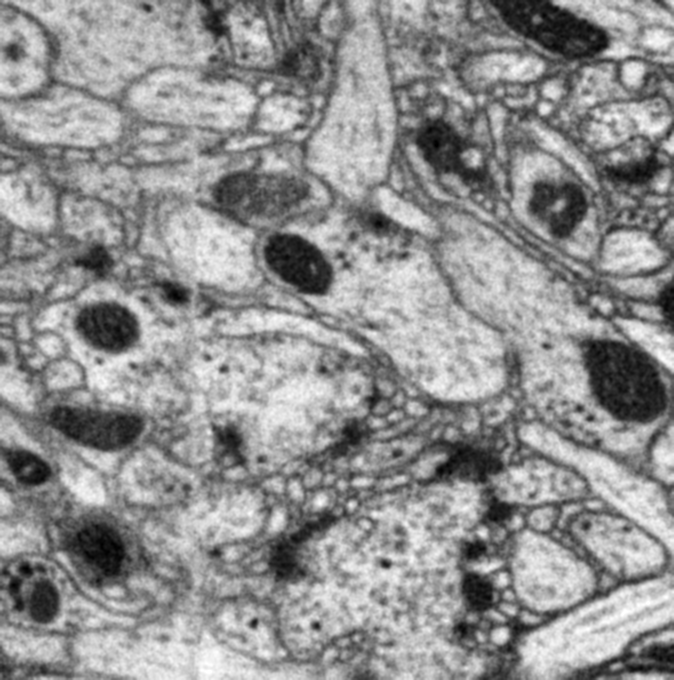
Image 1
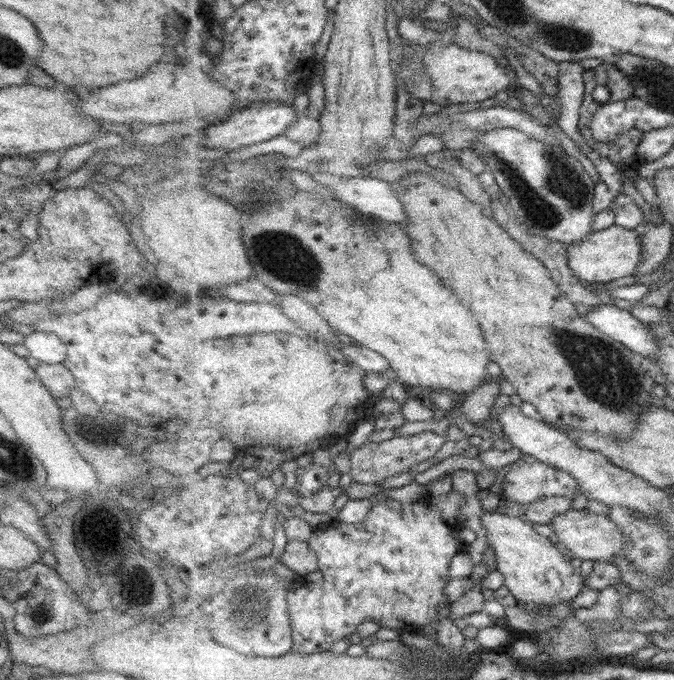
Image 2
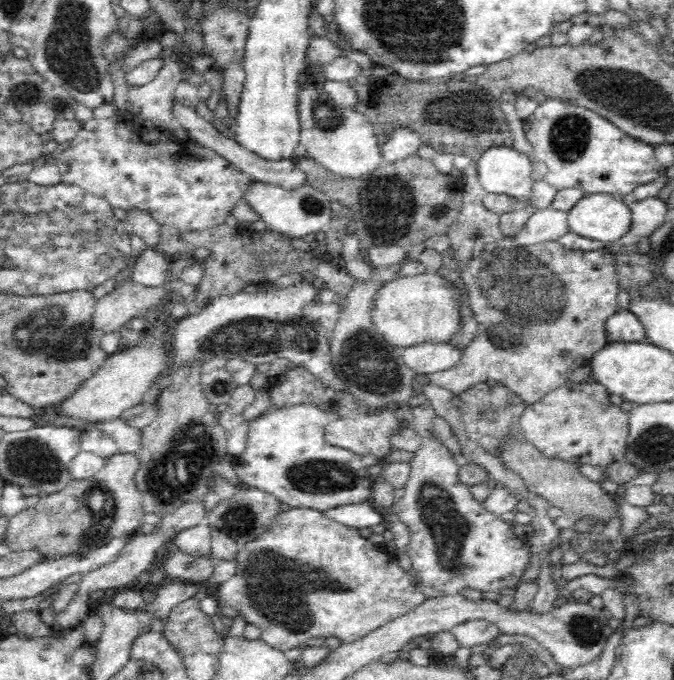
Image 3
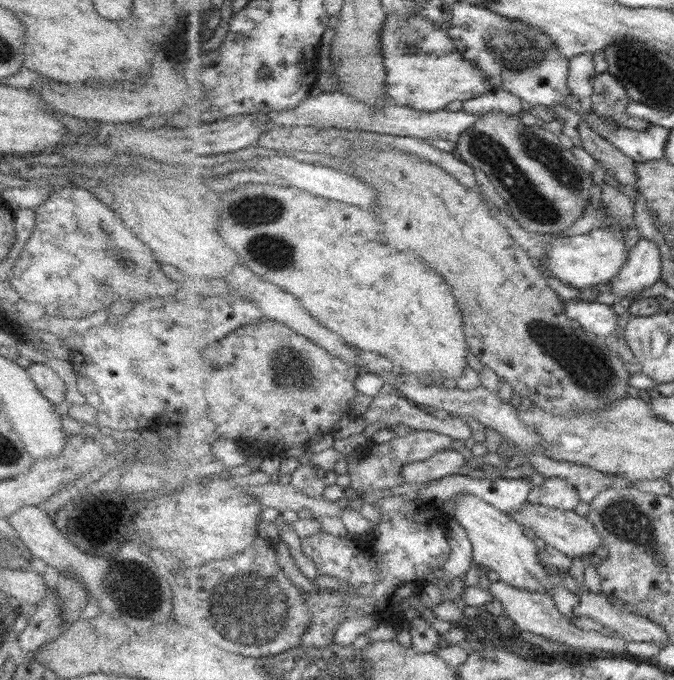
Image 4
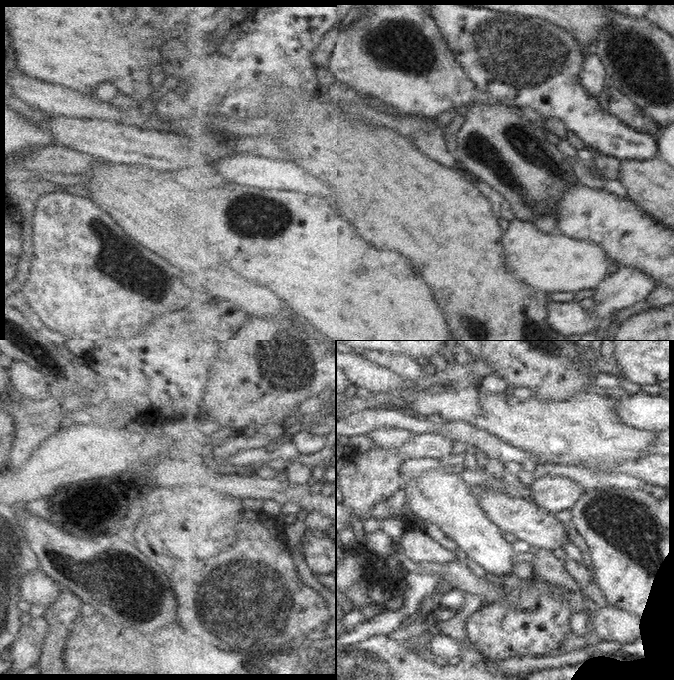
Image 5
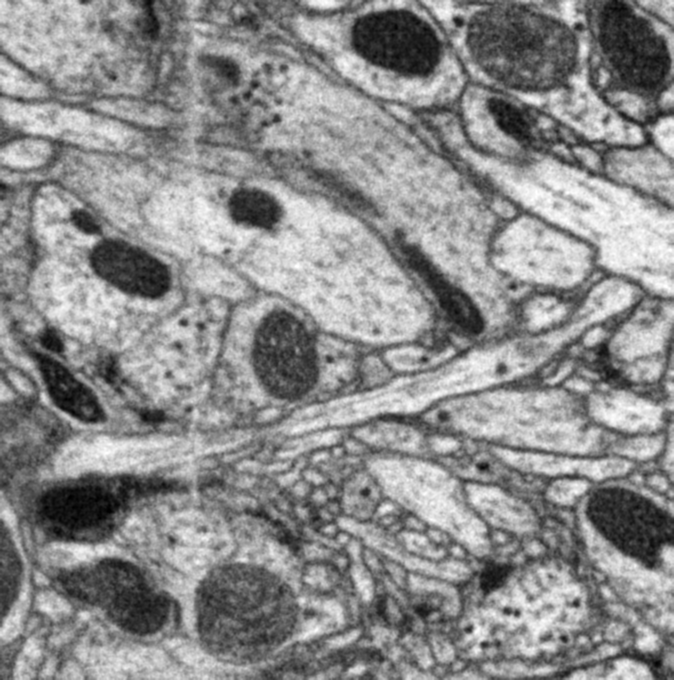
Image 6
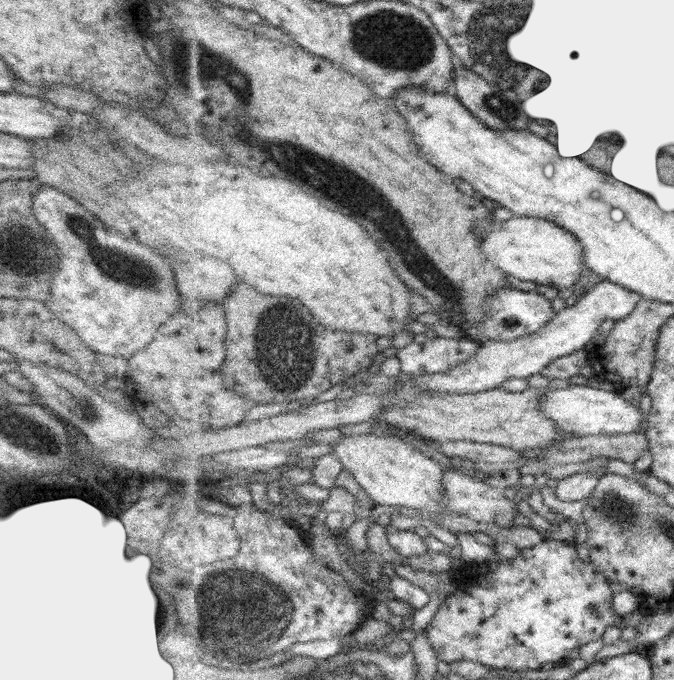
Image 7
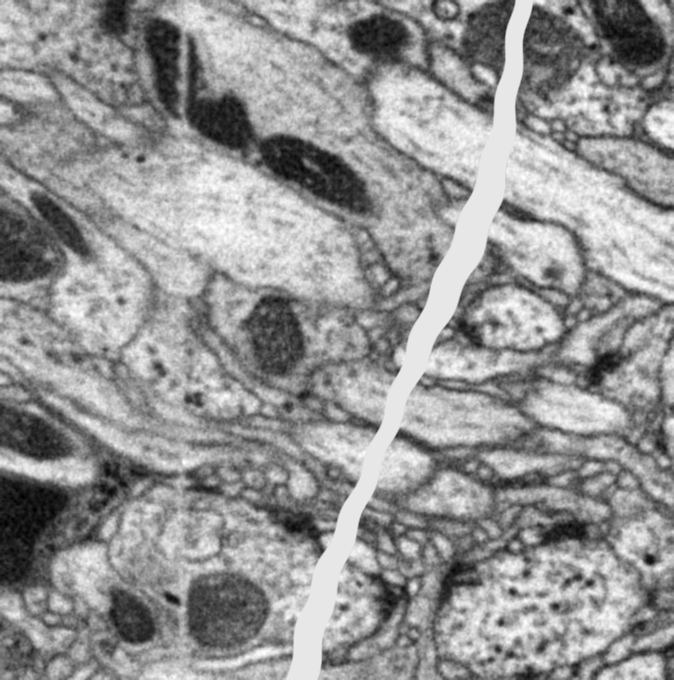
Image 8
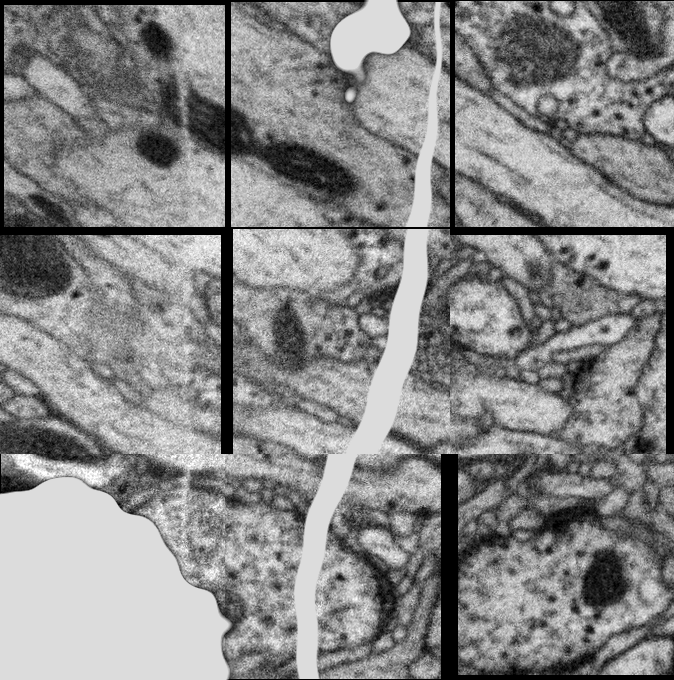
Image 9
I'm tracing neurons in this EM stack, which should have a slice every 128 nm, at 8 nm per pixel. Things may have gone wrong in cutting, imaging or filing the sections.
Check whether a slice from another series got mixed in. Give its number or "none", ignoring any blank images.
3

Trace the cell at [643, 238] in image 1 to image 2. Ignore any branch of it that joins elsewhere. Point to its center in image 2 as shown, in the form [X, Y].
[612, 253]

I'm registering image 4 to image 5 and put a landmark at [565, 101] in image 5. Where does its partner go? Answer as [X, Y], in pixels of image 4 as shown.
[566, 97]

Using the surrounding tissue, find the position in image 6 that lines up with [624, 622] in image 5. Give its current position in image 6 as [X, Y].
[630, 622]

